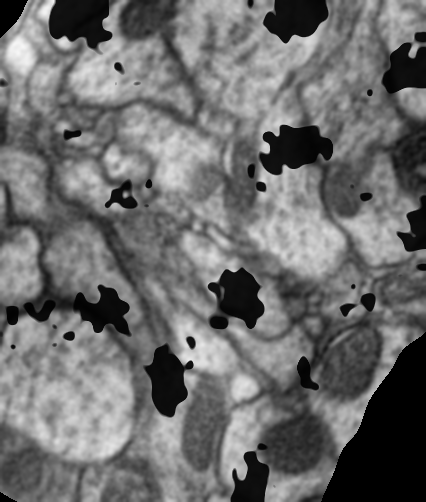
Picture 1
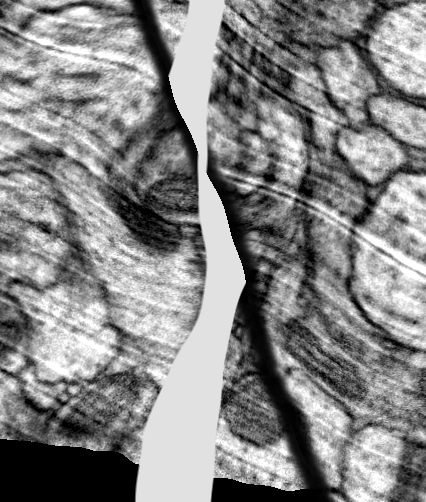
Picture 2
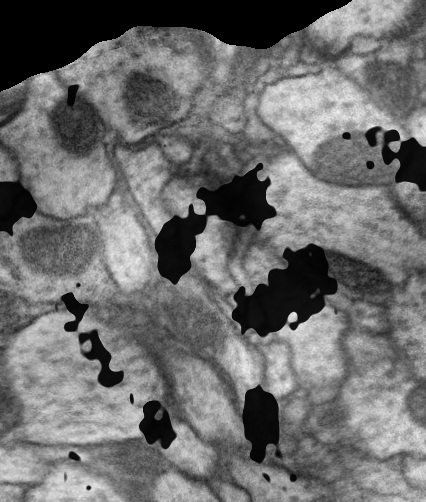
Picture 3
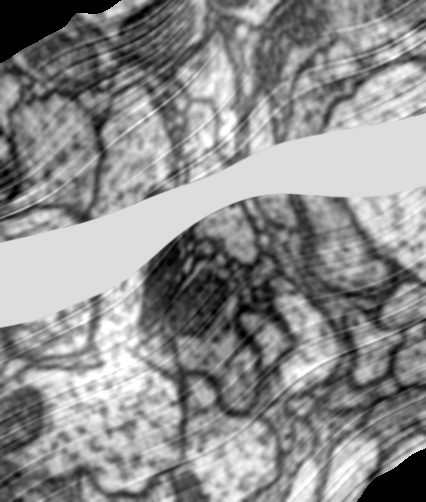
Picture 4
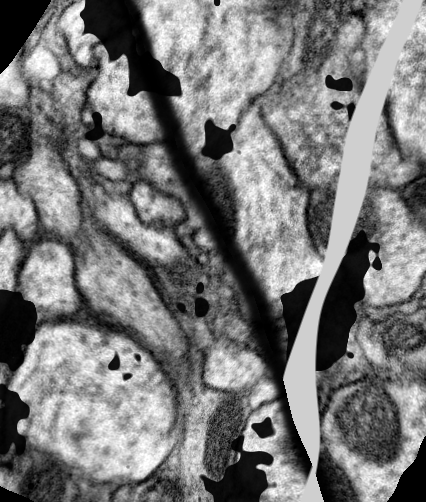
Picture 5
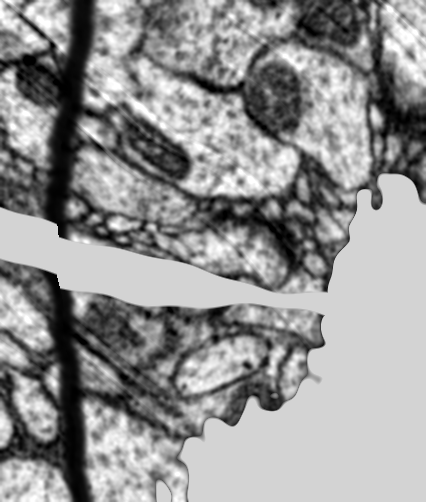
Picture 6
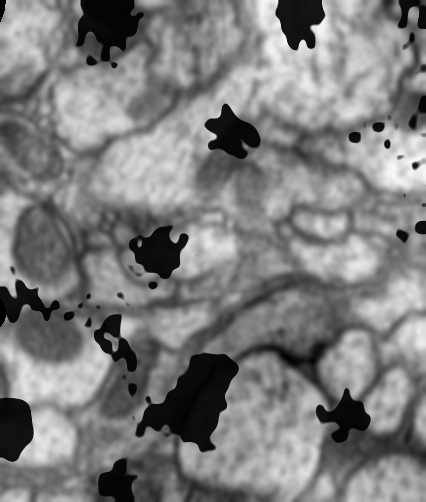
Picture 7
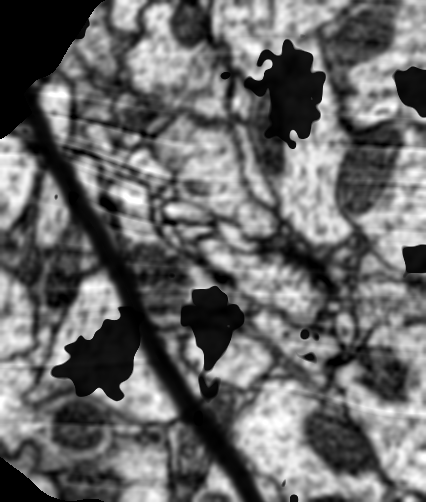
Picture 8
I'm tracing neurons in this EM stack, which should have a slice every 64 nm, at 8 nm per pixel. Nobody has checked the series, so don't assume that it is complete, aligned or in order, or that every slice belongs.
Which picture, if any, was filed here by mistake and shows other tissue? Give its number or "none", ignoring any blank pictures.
none

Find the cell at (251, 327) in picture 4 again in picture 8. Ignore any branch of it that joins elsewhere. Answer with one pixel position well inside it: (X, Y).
(155, 177)

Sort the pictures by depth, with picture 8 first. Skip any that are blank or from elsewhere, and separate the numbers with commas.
8, 3, 6, 5, 1, 7, 2, 4

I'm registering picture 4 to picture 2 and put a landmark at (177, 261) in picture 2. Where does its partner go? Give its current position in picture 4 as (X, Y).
(161, 181)

